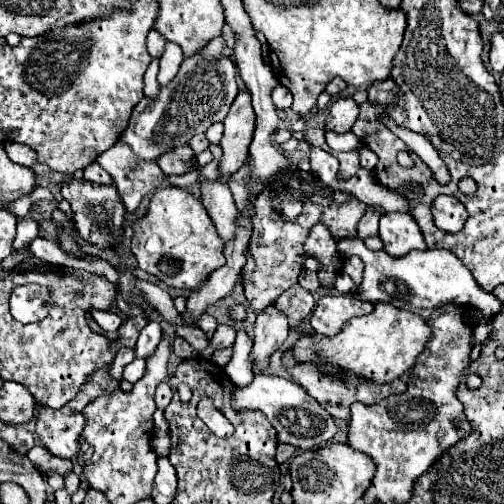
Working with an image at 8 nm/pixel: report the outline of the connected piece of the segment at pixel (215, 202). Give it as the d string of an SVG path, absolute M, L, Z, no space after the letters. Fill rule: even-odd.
M202 181L202 203L216 225L218 235L224 243L232 241L236 237L236 215L238 209L234 205L230 187L220 181Z

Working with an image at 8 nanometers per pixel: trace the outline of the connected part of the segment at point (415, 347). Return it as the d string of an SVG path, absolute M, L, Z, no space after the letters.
M376 303L374 311L350 319L344 325L344 331L334 337L324 337L318 333L302 335L294 345L294 355L302 361L322 363L322 371L336 373L336 369L350 369L358 377L374 379L388 383L398 379L406 371L410 371L418 359L418 355L426 349L432 339L432 329L424 317L412 311L404 311L394 307L392 303Z

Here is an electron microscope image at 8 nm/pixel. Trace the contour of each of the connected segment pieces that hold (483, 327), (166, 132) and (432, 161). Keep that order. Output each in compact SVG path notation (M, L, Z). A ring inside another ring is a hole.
M484 320L482 323L476 326L474 328L473 335L474 343L472 343L472 345L476 345L477 343L484 341L488 337L492 328L491 320Z
M224 35L214 37L206 47L202 47L200 51L182 61L176 77L168 85L160 87L156 99L144 97L134 107L130 123L122 133L122 141L130 145L134 155L138 155L144 161L156 161L170 149L186 145L194 135L206 133L206 129L212 123L222 121L228 115L228 109L238 95L236 85L238 69L232 57L222 55L224 47L226 47ZM156 133L158 145L152 143Z
M392 123L390 127L392 127L392 131L394 131L410 149L414 149L414 153L434 171L434 179L436 179L438 183L448 183L448 169L446 169L446 165L440 161L436 149L432 147L432 143L430 143L426 137L422 137L422 135L418 135L418 133L412 133L412 131L408 131L408 129L400 129L396 123Z

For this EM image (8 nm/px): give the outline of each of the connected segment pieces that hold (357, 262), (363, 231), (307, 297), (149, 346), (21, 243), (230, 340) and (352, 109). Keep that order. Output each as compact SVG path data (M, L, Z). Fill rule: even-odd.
M348 257L344 261L344 273L348 273L356 283L360 283L362 271L364 271L364 265L362 265L362 259L360 257Z
M370 205L370 207L366 209L364 217L362 217L360 223L358 223L358 239L364 241L366 237L378 233L378 221L380 221L380 215L382 215L382 211L378 211L378 209L380 209L380 207L376 207L376 205Z
M294 285L294 287L290 287L288 291L284 291L276 299L274 307L288 317L290 329L296 329L304 321L304 315L312 313L312 309L314 309L314 297L304 287Z
M150 321L142 331L140 331L140 337L138 337L138 345L136 345L136 357L142 357L146 359L152 349L156 349L156 345L160 343L160 335L162 335L162 327L158 321Z
M22 219L18 221L18 231L16 231L16 237L14 237L14 243L12 247L14 249L26 249L36 237L38 237L38 223L32 221L32 219Z
M219 325L218 331L214 333L214 337L210 339L212 341L212 347L216 349L226 349L226 347L232 347L236 338L236 329L230 325Z
M338 99L330 105L326 115L326 129L336 133L348 133L358 119L358 103L354 99Z

